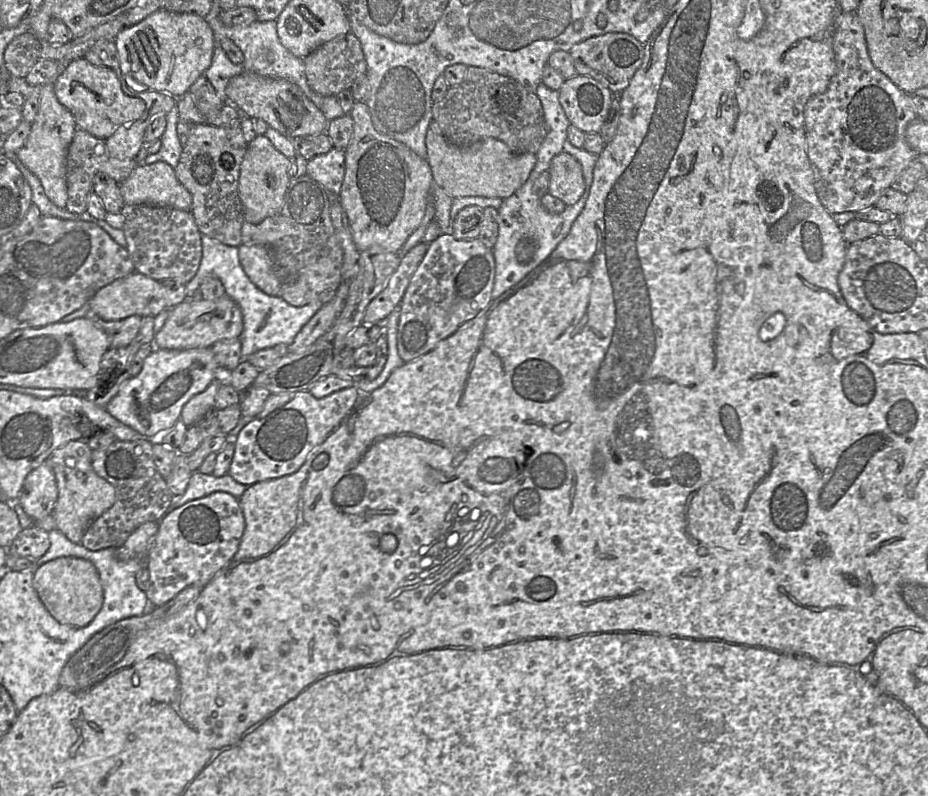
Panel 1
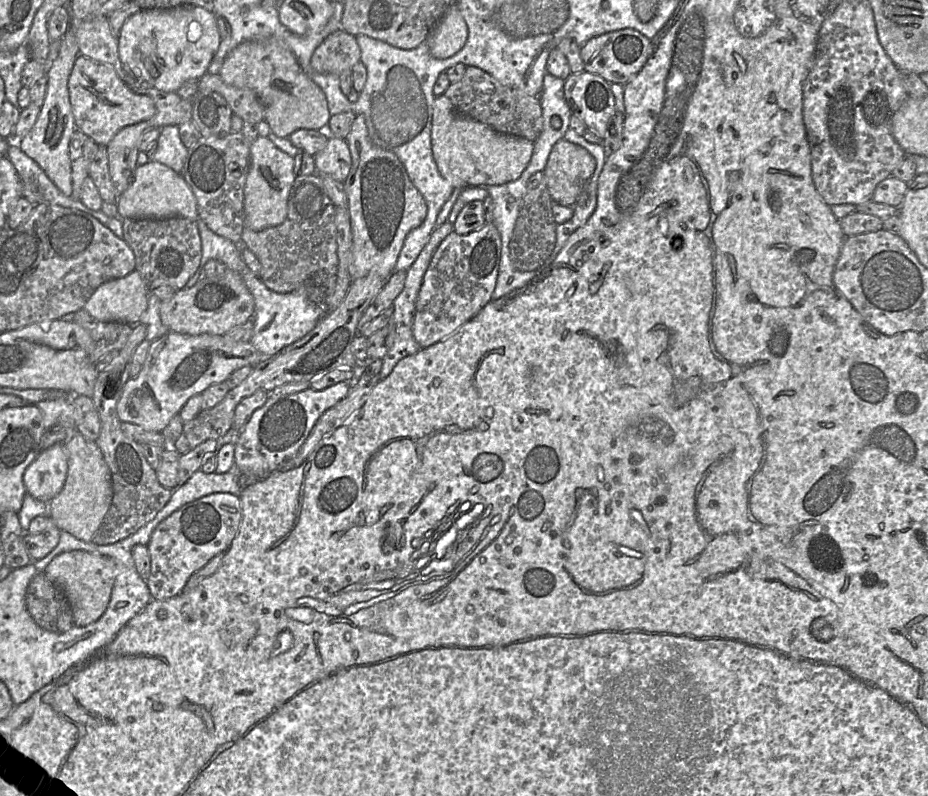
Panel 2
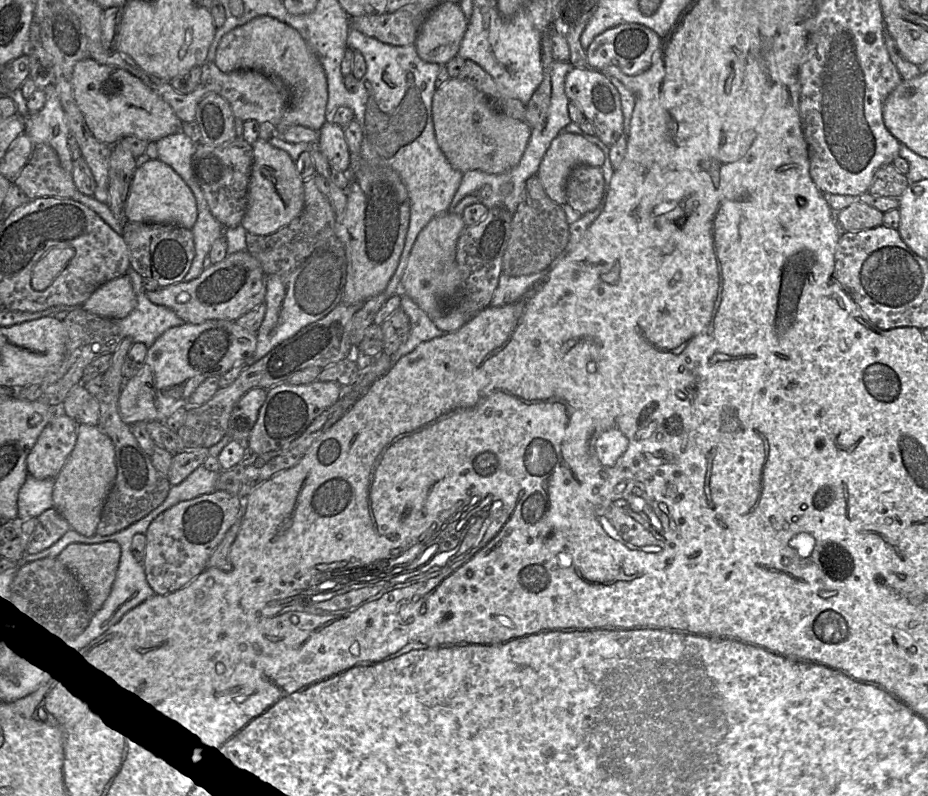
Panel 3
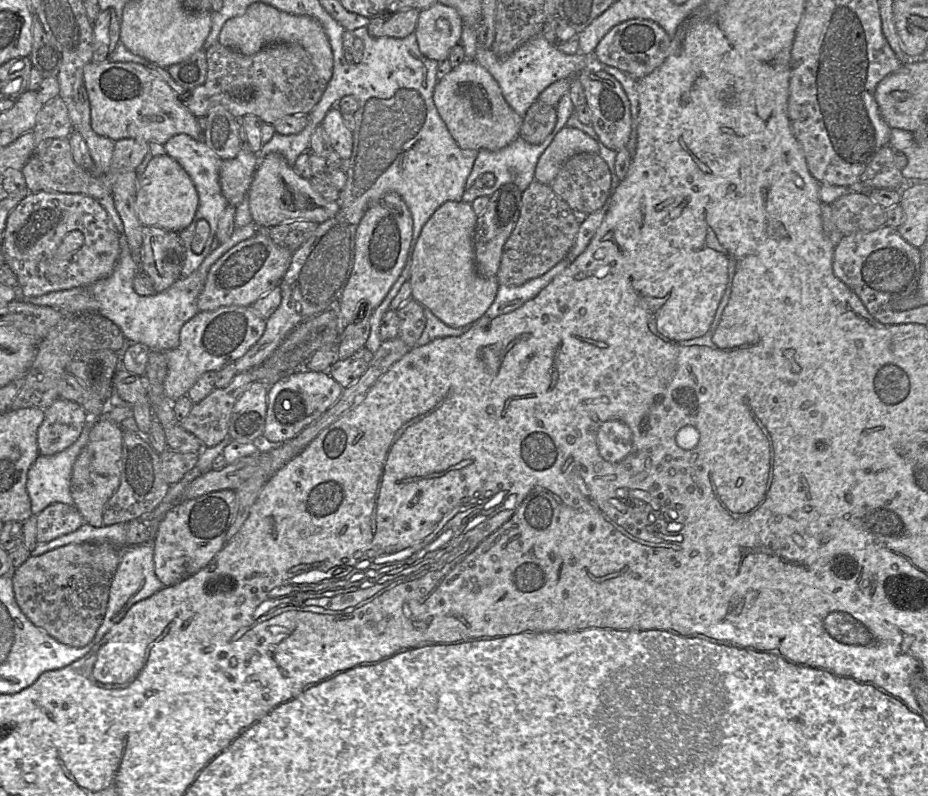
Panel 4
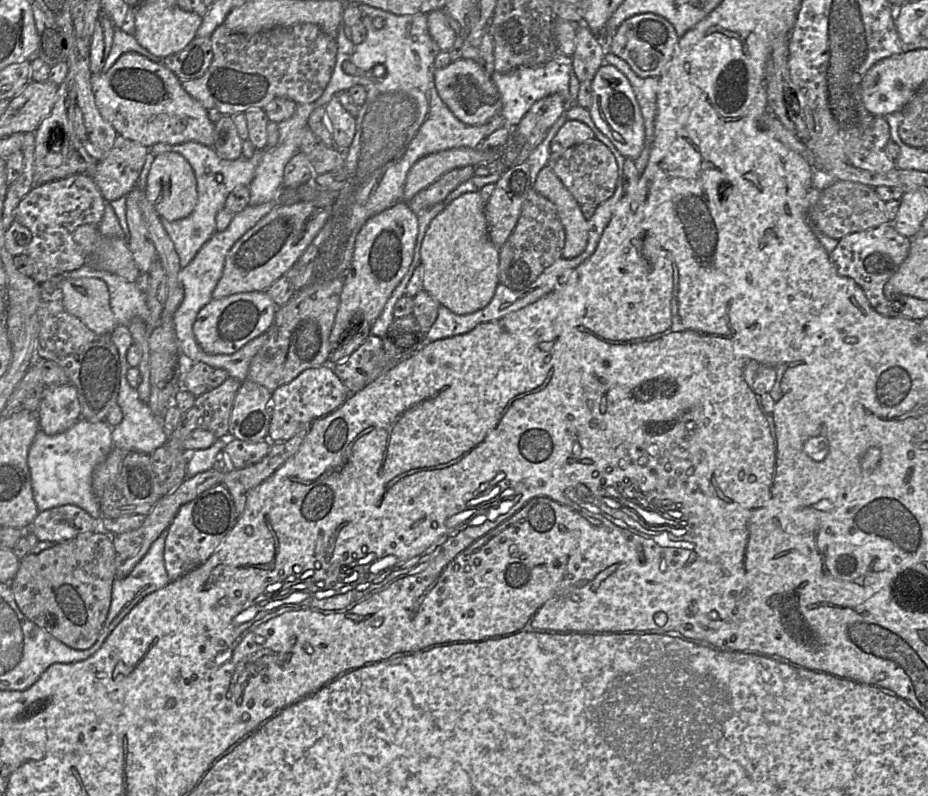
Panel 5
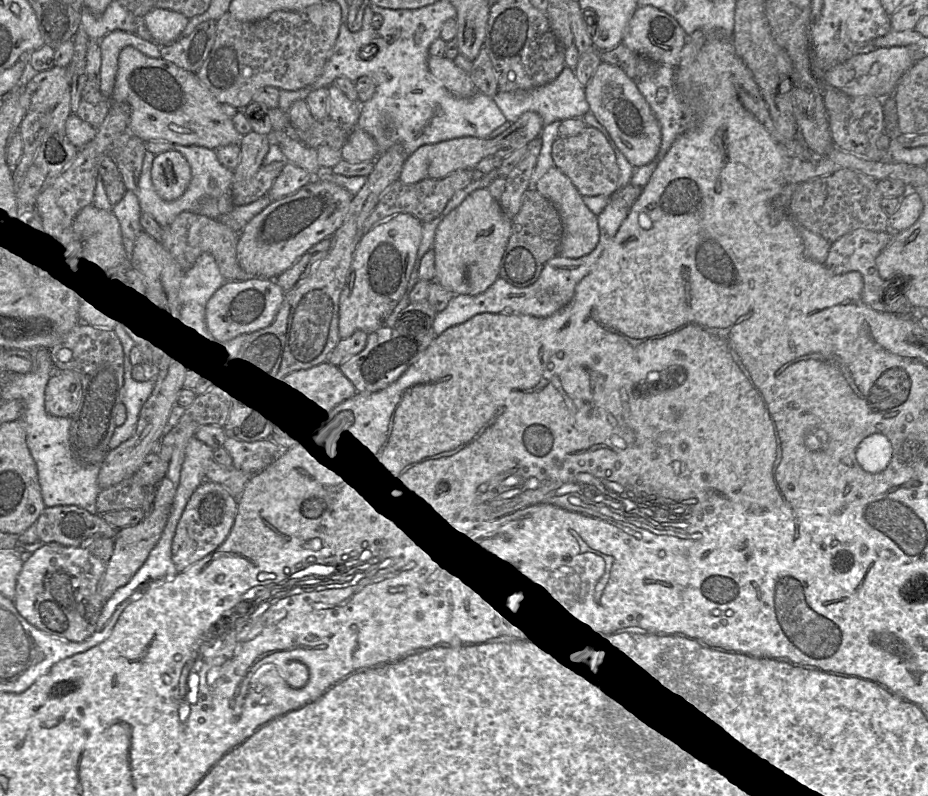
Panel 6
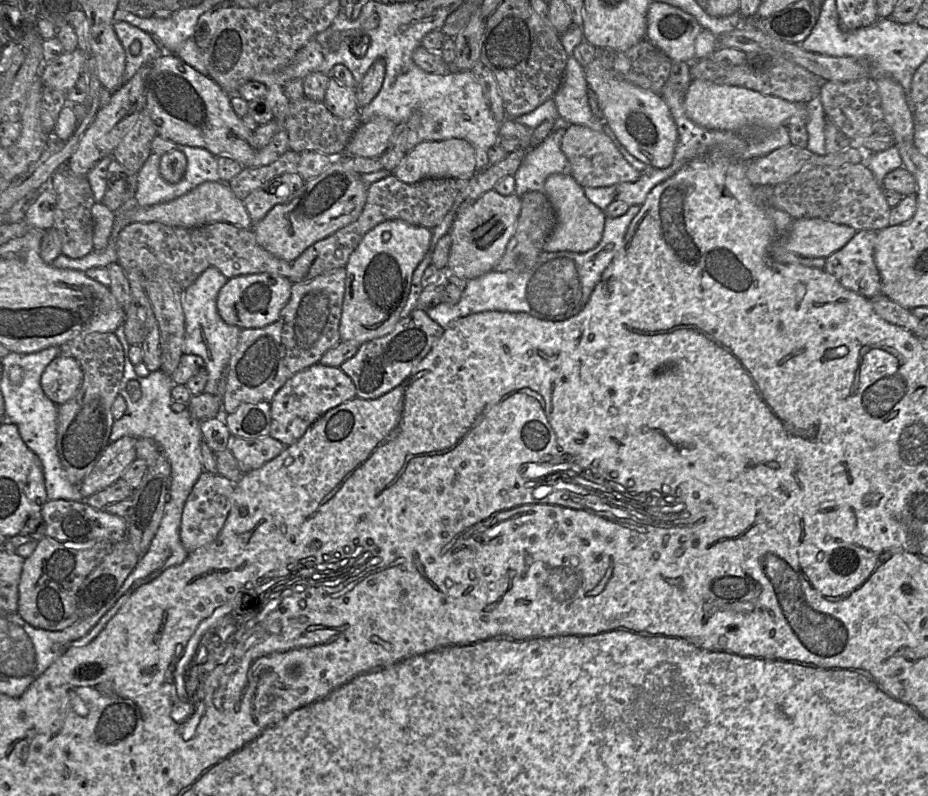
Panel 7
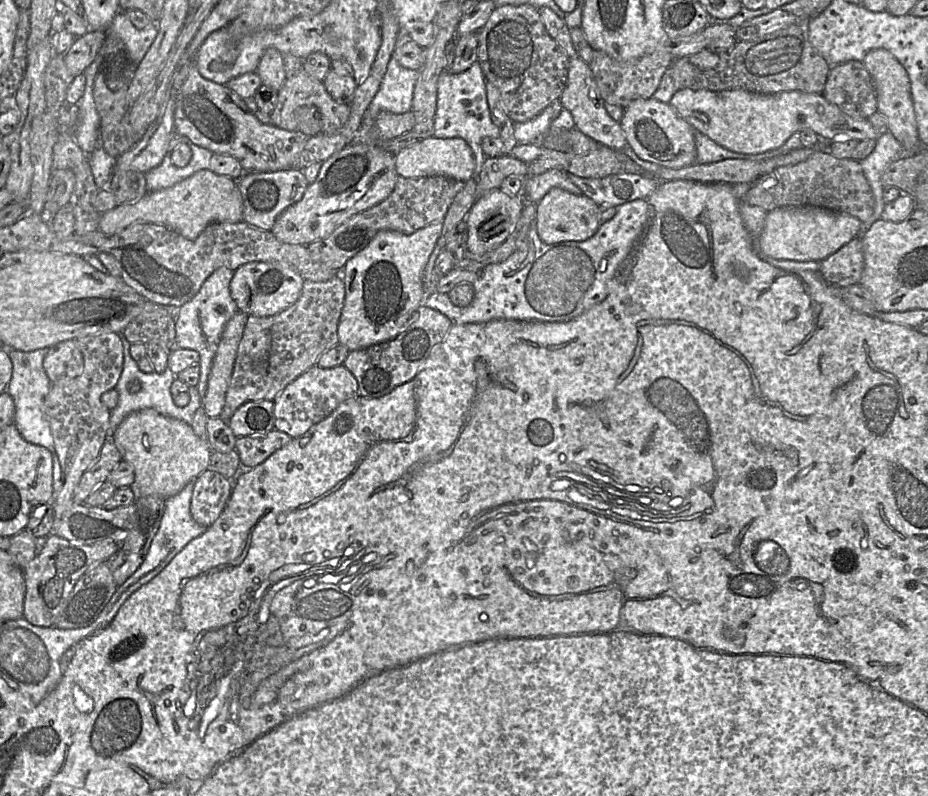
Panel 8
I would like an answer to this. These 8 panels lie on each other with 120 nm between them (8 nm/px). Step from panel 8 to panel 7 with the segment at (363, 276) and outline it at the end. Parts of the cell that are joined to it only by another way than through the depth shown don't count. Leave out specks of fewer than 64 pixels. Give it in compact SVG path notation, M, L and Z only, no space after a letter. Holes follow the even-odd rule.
M387 220L371 229L350 255L339 323L342 342L365 342L389 334L400 321L414 270L429 249L432 229Z

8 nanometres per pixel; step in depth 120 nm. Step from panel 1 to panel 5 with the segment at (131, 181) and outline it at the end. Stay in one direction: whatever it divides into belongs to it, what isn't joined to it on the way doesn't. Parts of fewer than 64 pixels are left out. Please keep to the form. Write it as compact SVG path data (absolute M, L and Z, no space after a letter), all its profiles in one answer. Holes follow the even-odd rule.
M170 151L156 156L147 177L144 193L161 219L176 221L187 217L197 204L196 177L191 165L176 152Z

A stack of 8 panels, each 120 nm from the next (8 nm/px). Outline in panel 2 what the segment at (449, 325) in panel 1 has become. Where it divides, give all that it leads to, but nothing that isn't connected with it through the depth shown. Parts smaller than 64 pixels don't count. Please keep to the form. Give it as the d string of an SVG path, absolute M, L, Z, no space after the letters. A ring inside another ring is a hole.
M493 223L466 235L449 233L435 250L424 274L415 307L412 332L422 348L451 335L489 303L501 256L501 236Z

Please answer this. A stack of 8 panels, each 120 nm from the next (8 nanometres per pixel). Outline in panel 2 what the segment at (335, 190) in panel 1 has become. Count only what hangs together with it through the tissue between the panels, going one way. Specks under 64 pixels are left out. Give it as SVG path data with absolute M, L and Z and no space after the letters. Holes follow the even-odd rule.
M330 136L326 147L314 155L316 174L326 174L333 179L344 182L351 168L351 154L345 139Z

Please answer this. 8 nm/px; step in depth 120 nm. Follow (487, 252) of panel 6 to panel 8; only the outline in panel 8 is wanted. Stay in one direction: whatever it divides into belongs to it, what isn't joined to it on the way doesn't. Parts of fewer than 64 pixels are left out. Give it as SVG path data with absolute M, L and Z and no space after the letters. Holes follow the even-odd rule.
M500 189L478 198L465 218L468 227L467 251L483 254L497 248L515 228L524 203L522 195L509 195Z

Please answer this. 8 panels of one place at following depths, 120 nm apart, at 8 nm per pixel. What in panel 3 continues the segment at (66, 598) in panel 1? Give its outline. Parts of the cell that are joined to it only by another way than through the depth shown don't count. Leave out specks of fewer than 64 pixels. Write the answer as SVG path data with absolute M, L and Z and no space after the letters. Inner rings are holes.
M108 541L97 544L72 543L59 555L58 560L66 566L82 586L89 609L94 614L101 609L110 595L121 556L121 547L117 542Z

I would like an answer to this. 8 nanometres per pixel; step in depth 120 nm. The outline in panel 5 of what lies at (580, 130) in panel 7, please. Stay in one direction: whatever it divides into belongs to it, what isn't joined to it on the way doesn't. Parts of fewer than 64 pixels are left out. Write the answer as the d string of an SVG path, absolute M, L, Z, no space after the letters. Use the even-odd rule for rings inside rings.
M597 138L573 145L562 153L551 153L547 166L580 204L600 205L614 193L617 183L617 163L614 155Z

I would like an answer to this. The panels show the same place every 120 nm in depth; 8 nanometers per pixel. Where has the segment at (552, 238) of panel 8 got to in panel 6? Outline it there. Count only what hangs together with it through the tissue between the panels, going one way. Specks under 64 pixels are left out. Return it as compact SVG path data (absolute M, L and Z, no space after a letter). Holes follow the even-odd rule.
M554 166L542 175L534 189L551 201L560 214L563 223L563 235L558 255L566 258L579 258L594 250L600 235L598 219L584 204L582 195L571 180L560 169Z

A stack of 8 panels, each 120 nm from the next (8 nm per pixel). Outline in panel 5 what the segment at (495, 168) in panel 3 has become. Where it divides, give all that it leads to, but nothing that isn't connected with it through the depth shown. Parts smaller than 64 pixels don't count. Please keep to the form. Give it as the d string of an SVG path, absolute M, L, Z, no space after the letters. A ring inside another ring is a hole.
M461 58L444 68L435 69L434 82L442 101L456 118L467 125L483 125L494 116L502 115L502 102L495 84L474 60Z

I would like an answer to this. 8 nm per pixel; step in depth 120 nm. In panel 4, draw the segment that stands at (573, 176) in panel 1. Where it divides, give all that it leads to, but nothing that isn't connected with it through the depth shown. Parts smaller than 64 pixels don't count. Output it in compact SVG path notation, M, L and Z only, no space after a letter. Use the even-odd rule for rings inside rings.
M565 126L538 159L535 180L550 185L565 161L578 153L599 154L596 141L583 131Z

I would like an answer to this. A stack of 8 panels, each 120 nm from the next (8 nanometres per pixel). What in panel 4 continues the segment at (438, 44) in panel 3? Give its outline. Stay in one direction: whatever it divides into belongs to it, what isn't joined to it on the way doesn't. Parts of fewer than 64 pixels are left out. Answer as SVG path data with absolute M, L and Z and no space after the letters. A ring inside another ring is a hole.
M437 2L421 10L414 31L420 52L437 62L448 59L452 48L460 43L463 25L453 7Z

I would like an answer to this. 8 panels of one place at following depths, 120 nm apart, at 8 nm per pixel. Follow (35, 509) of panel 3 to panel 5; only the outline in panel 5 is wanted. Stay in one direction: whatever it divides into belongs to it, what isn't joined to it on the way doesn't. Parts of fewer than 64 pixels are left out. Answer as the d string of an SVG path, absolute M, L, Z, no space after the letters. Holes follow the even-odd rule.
M78 420L68 430L47 435L38 430L28 454L34 500L39 512L65 504L76 505L99 521L102 513L99 498L92 488L92 474L113 449L112 427L106 421Z

